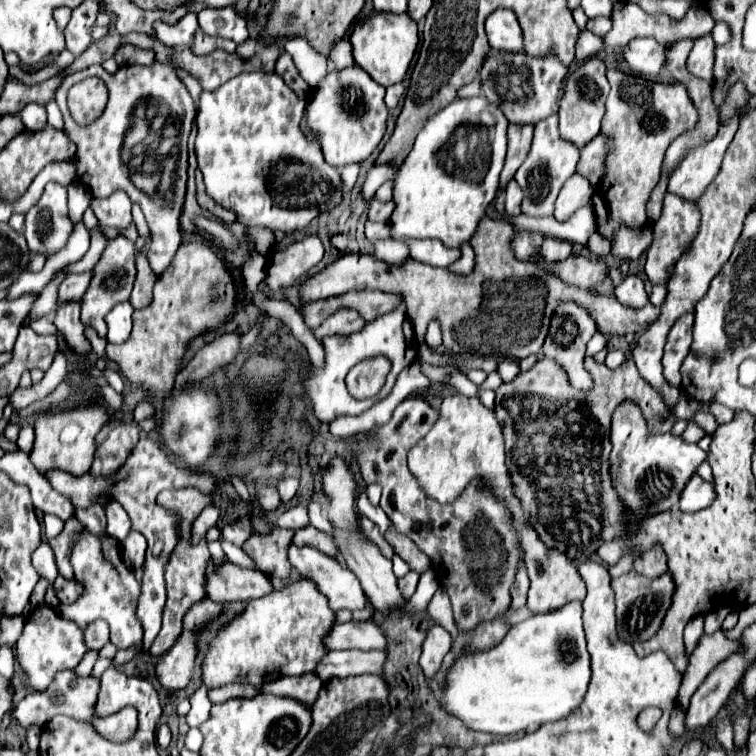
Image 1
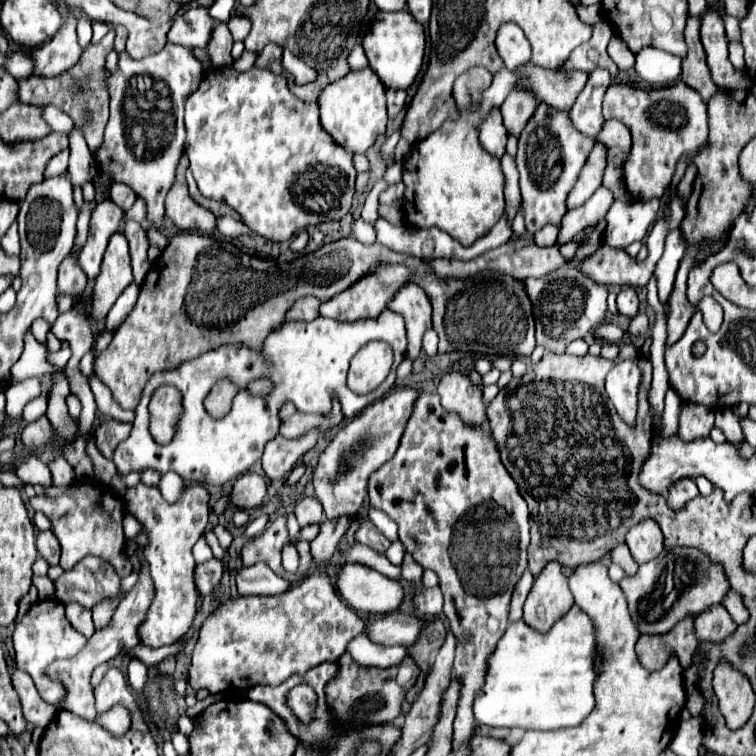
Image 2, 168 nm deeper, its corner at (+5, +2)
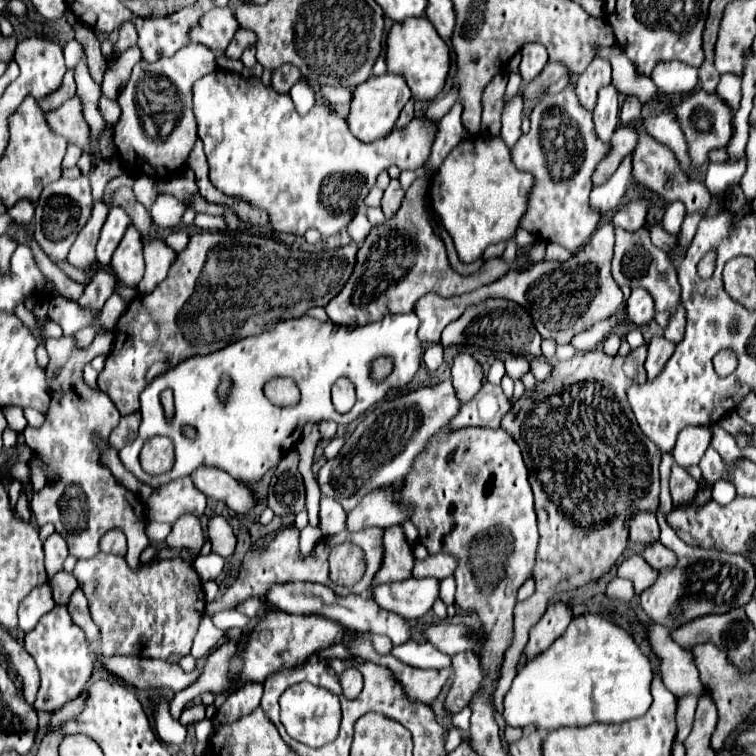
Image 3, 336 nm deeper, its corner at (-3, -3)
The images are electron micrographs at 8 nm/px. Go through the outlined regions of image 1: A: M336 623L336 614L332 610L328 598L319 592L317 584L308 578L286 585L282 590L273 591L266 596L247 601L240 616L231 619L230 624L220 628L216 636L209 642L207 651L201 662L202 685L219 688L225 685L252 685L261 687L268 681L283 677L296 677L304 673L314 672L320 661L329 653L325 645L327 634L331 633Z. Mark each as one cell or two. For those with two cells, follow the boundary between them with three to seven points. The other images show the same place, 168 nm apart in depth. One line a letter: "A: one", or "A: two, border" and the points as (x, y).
A: one

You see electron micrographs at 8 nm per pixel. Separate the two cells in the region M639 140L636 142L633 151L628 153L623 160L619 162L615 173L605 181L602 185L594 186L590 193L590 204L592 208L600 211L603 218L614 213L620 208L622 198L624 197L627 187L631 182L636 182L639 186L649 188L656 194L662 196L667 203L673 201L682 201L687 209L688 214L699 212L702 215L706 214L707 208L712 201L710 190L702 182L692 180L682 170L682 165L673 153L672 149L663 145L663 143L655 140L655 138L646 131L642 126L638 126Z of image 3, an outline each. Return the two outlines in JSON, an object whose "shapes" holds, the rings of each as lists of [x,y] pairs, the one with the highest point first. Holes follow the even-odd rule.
{"shapes":[[[[638,126],[639,140],[633,148],[632,156],[632,178],[639,186],[649,188],[656,194],[662,196],[667,203],[673,201],[682,201],[687,209],[688,214],[699,212],[706,214],[707,208],[712,201],[710,190],[702,182],[692,180],[682,170],[682,165],[673,153],[672,149],[655,140],[655,138],[646,131],[642,126]]],[[[634,151],[623,157],[615,173],[611,174],[611,177],[602,185],[594,186],[590,193],[592,208],[600,211],[603,218],[607,217],[607,211],[612,214],[620,208],[627,187],[633,182],[632,156],[634,156]]]]}

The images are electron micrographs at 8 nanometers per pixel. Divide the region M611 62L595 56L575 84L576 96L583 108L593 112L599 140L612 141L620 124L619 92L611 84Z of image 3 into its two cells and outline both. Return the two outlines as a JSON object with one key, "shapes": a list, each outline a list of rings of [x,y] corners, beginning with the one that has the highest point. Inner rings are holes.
{"shapes":[[[[595,56],[587,69],[580,73],[575,84],[576,96],[583,108],[593,111],[602,87],[611,85],[611,62]]],[[[612,84],[602,87],[593,112],[595,131],[599,140],[612,141],[620,124],[619,92]]]]}

